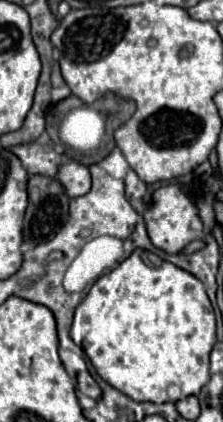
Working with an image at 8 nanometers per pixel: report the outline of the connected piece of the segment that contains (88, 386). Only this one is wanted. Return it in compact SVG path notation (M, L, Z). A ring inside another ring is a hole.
M80 372L76 376L76 380L78 380L78 388L80 388L82 394L86 394L86 396L90 396L94 400L98 400L98 396L102 396L102 392L100 392L98 384L94 382L94 378L90 376L90 372Z

